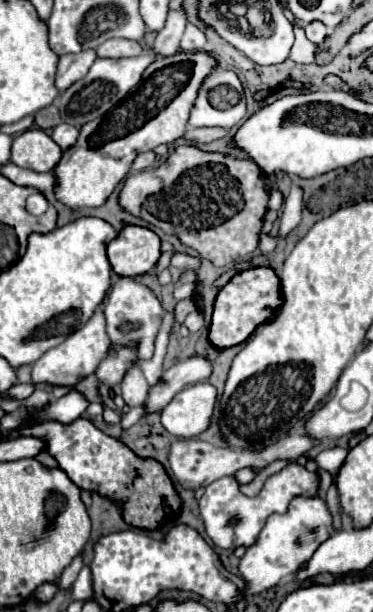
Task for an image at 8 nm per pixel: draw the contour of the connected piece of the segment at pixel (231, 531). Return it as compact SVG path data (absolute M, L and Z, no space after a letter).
M296 461L288 463L280 473L270 475L256 497L246 497L244 493L240 493L234 477L224 477L206 487L204 495L200 497L200 517L206 525L208 537L214 541L216 547L220 549L236 549L240 545L250 547L258 541L258 535L272 513L286 513L290 501L298 495L316 497L318 487L320 478L317 473L308 471L304 465L298 465Z

